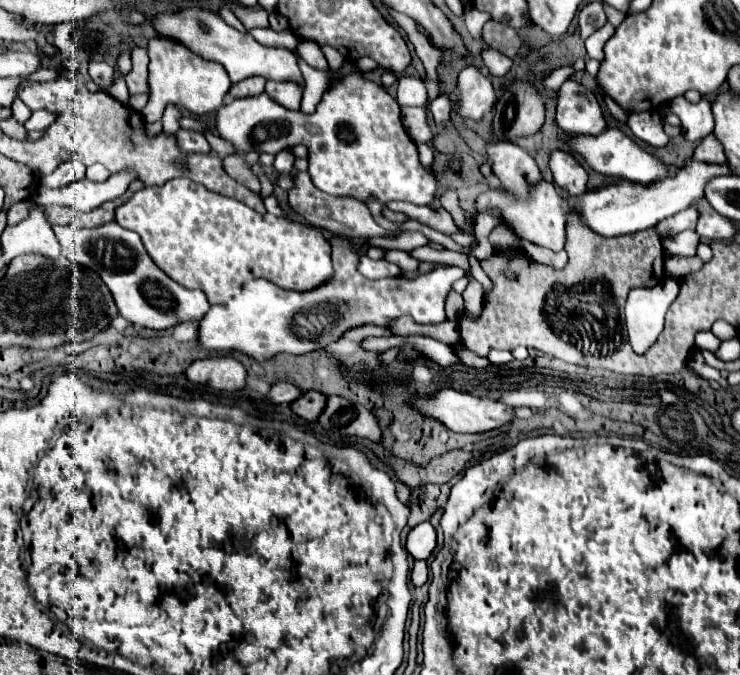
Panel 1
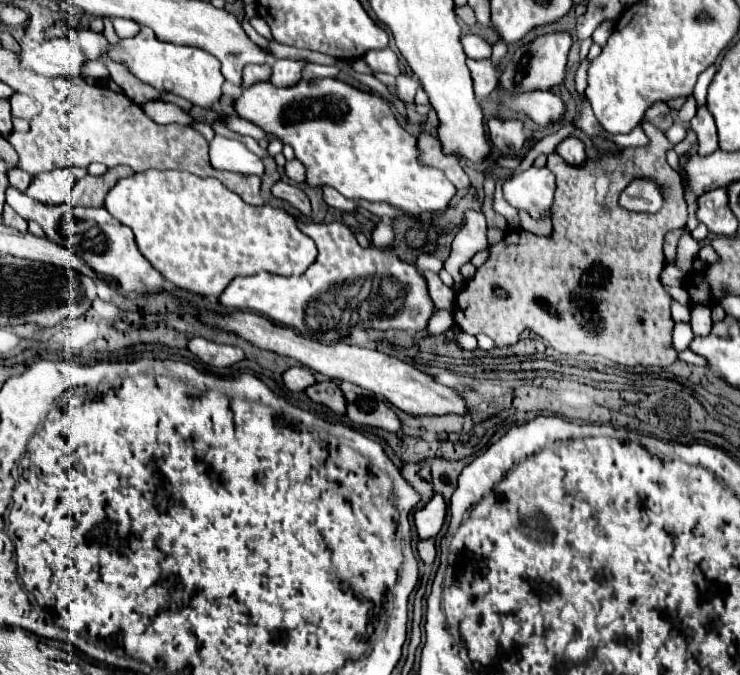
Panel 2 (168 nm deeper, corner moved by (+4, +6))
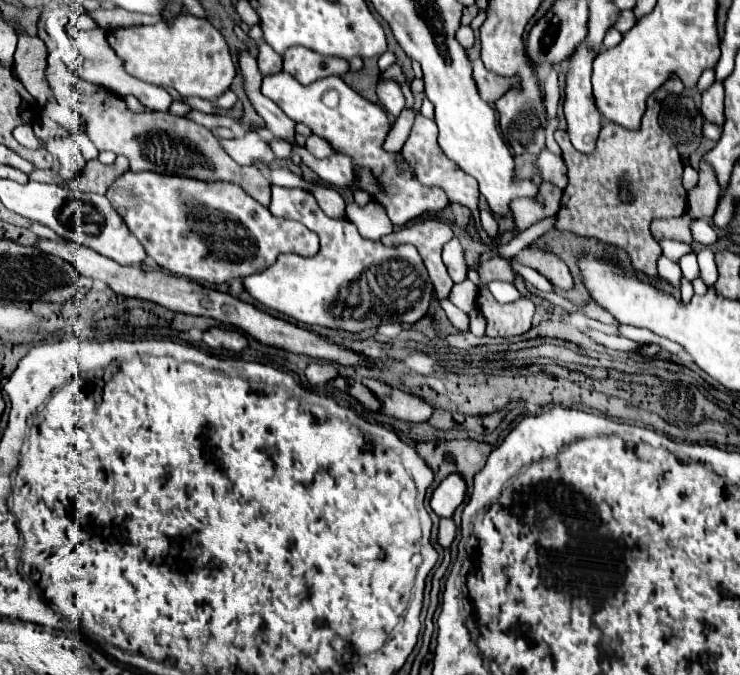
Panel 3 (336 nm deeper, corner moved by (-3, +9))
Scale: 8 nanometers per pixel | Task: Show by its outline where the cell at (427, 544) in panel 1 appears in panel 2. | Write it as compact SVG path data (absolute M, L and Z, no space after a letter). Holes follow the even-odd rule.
M437 494L431 498L431 502L423 510L415 512L415 528L417 528L419 540L437 536L437 532L443 526L443 520L445 520L445 510L447 510L447 506L445 506L443 498Z

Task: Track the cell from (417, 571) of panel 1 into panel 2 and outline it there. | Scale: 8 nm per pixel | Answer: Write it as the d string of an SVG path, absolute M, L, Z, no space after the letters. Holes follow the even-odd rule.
M421 540L417 544L417 552L419 552L419 558L423 560L423 564L431 566L435 560L435 542L433 540Z

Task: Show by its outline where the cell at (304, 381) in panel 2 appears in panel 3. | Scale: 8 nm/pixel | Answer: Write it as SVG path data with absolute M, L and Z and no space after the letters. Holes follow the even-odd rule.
M310 363L306 367L306 377L312 385L318 385L318 383L326 383L326 381L336 379L338 369L334 363Z

